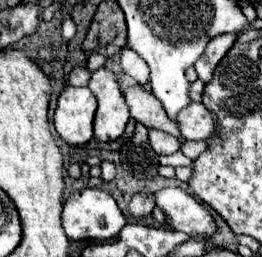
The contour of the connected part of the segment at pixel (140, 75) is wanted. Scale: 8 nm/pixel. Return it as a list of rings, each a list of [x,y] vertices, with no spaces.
[[[127,46],[121,50],[121,68],[125,70],[125,74],[135,78],[139,84],[147,84],[149,66],[133,50],[129,50]]]

